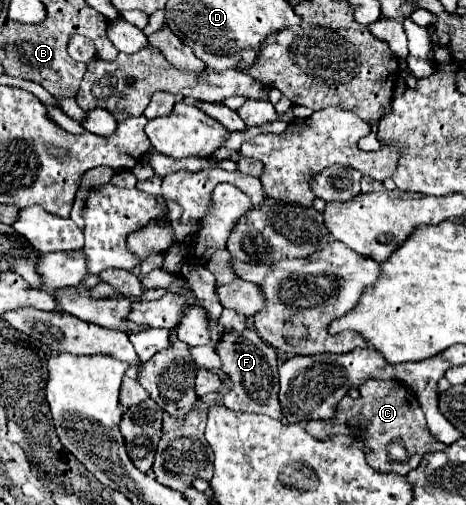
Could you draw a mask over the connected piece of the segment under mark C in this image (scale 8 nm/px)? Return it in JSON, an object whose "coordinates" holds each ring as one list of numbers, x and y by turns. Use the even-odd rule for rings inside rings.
{"coordinates":[[367,380,361,388,361,398,353,400,343,396,337,404,337,412,329,420,307,420,305,430,315,438,325,438,331,434,351,434,369,444,367,464,377,472,397,472,405,476,409,470,417,468,427,452,443,450,445,444,431,436,425,414,417,402,417,396,395,380]]}

